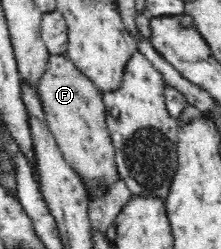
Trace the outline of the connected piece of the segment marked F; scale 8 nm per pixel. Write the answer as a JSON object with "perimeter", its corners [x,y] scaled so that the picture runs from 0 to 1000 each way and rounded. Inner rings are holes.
{"perimeter":[[[231,217],[217,277],[167,325],[167,378],[181,390],[213,502],[253,558],[290,643],[367,715],[380,751],[471,743],[480,759],[502,759],[543,707],[520,655],[516,590],[484,522],[462,373],[434,341],[330,265],[330,245],[312,241],[303,221]]]}

